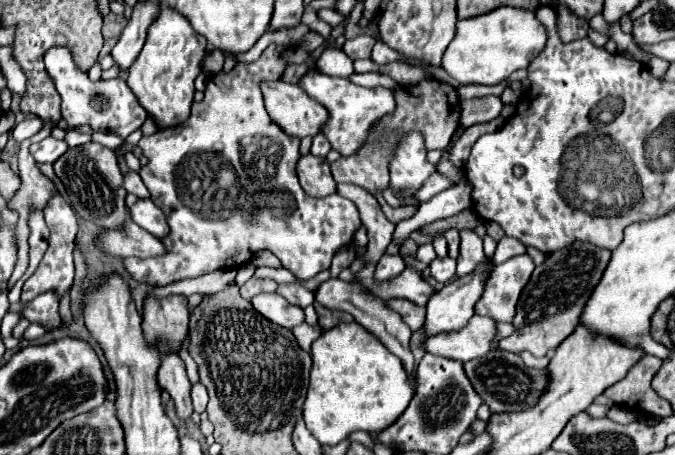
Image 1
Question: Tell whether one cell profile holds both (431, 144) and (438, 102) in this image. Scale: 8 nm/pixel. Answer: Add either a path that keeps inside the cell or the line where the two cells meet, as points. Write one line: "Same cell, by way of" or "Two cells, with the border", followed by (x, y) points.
Same cell, by way of (440, 124)

